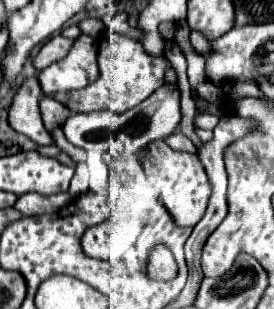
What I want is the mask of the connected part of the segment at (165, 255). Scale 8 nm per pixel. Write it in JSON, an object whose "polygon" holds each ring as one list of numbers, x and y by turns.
{"polygon":[[163,244,156,245,148,253,146,273,156,281,172,280,178,271,177,263,171,251]]}

